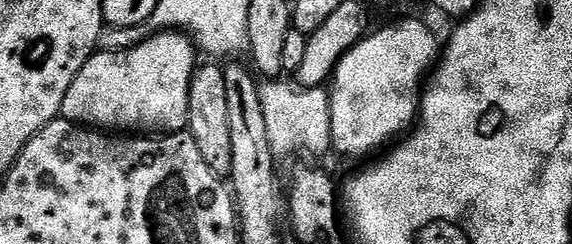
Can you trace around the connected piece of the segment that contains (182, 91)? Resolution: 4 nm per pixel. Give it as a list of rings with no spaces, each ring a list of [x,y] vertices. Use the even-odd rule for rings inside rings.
[[[155,32],[128,50],[97,52],[65,92],[62,117],[68,122],[94,124],[104,132],[154,132],[162,136],[186,131],[191,80],[197,69],[195,54],[195,43],[182,32]]]

